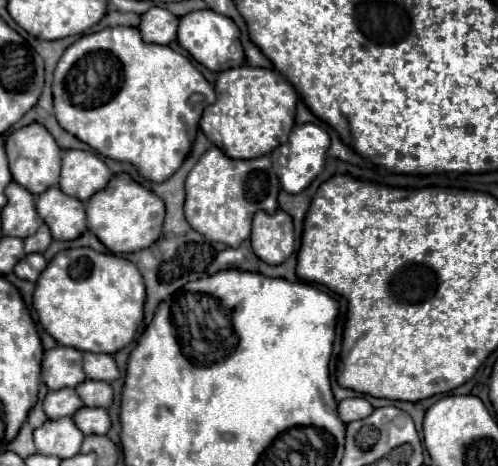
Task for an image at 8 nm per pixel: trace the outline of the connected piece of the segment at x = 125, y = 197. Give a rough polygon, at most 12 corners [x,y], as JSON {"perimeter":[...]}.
{"perimeter":[[129,175],[85,205],[89,231],[111,253],[161,235],[163,201]]}

